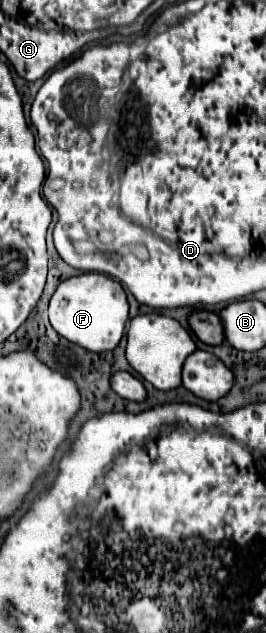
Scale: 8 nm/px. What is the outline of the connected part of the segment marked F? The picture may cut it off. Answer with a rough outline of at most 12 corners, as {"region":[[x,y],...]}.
{"region":[[82,273],[50,299],[68,341],[112,351],[128,321],[122,285]]}

